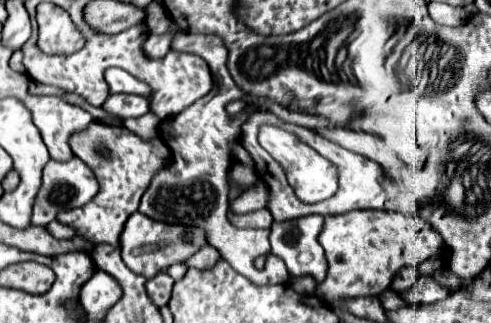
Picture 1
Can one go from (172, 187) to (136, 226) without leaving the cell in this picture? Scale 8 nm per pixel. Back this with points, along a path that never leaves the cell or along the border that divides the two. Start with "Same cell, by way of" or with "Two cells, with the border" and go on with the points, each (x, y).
Two cells, with the border (138, 211), (153, 220), (166, 222), (167, 224), (203, 227), (207, 233), (209, 245)

